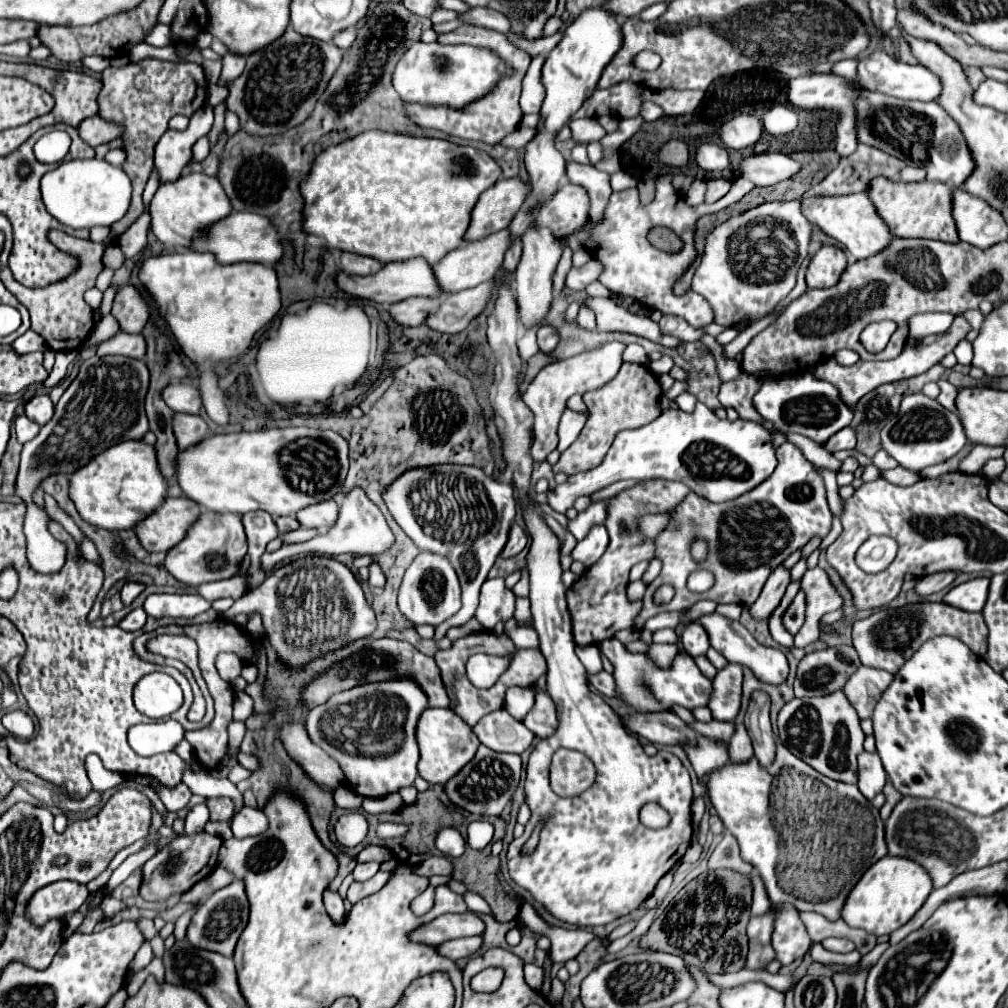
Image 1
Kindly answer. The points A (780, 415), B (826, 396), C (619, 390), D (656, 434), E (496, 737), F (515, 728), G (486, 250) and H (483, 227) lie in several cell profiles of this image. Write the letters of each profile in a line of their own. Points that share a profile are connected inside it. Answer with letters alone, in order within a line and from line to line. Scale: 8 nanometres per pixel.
A B
C
D
E F
G
H

